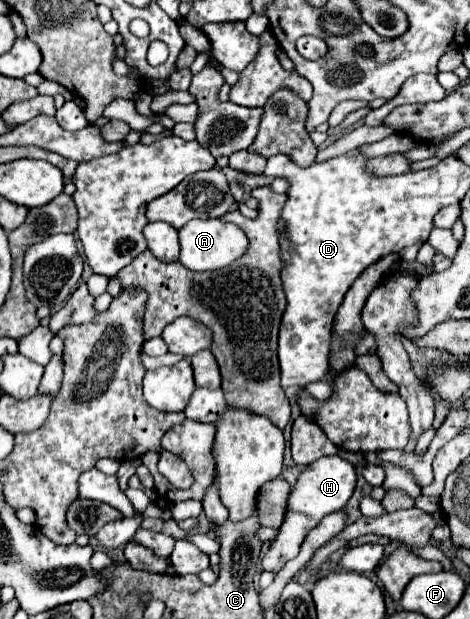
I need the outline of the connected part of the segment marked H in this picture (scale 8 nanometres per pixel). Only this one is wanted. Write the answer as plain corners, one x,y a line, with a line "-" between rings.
328,456
312,462
300,476
298,482
290,494
288,500
288,510
286,510
286,520
280,528
280,534
272,540
268,552
262,558
262,570
278,572
282,566
298,556
298,550
306,538
306,534
326,516
336,510
342,510
346,502
350,500
352,492
356,488
356,468
348,462
342,460
340,456

